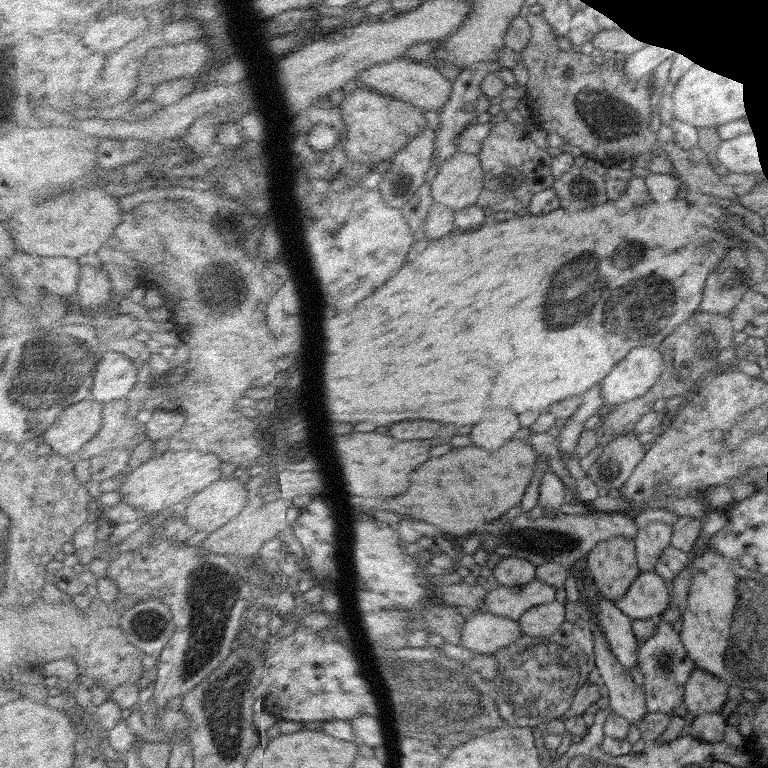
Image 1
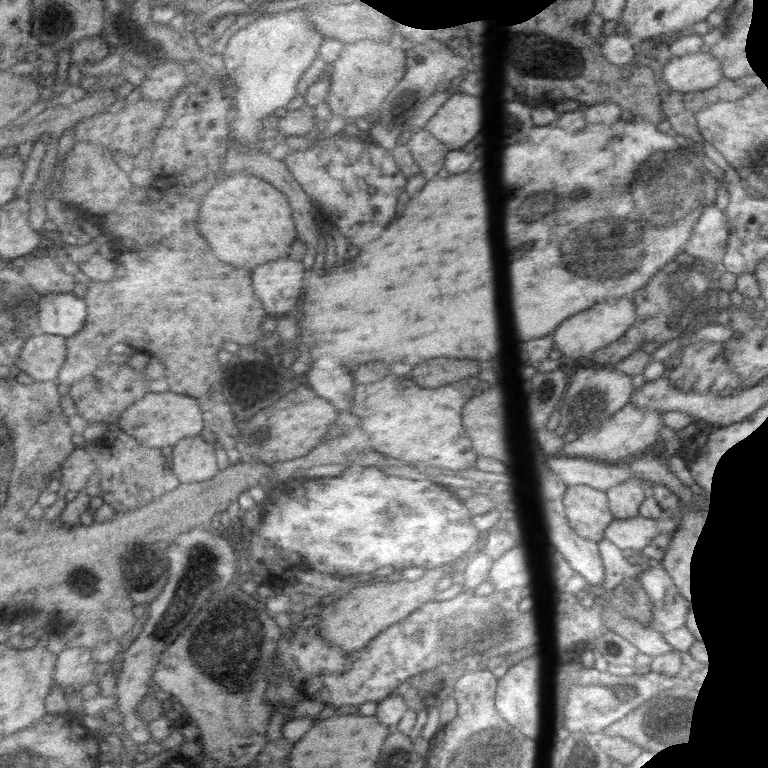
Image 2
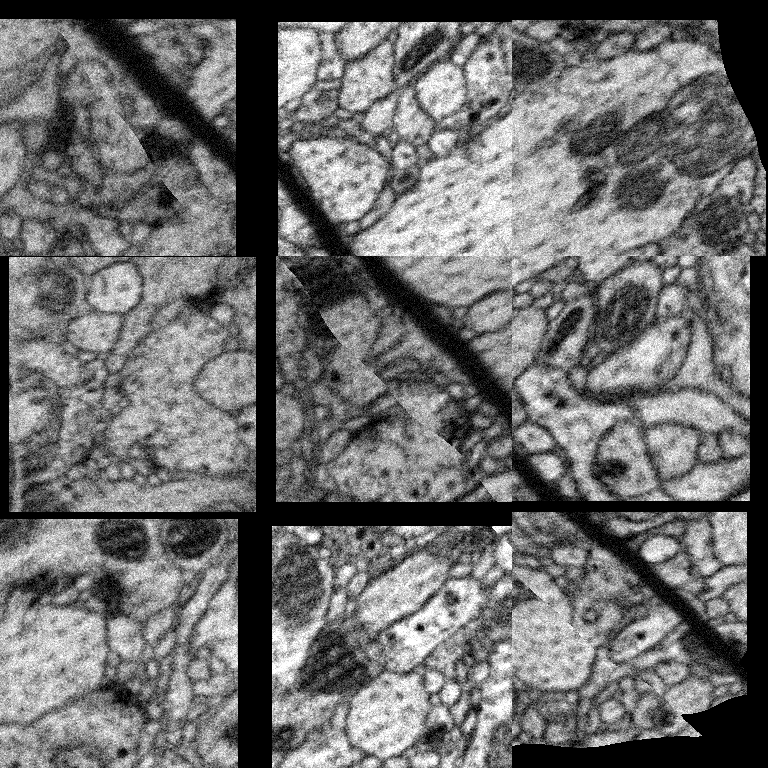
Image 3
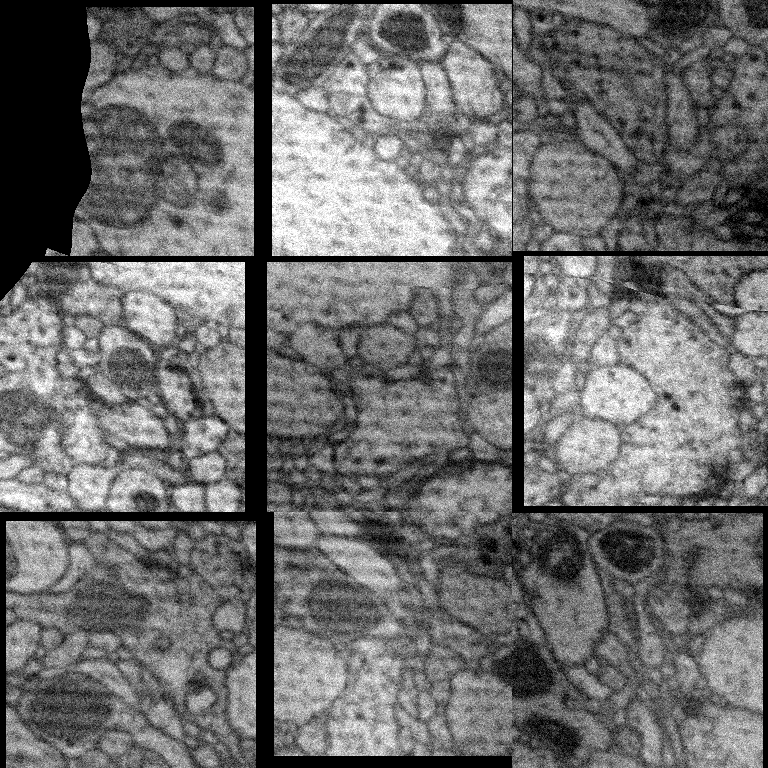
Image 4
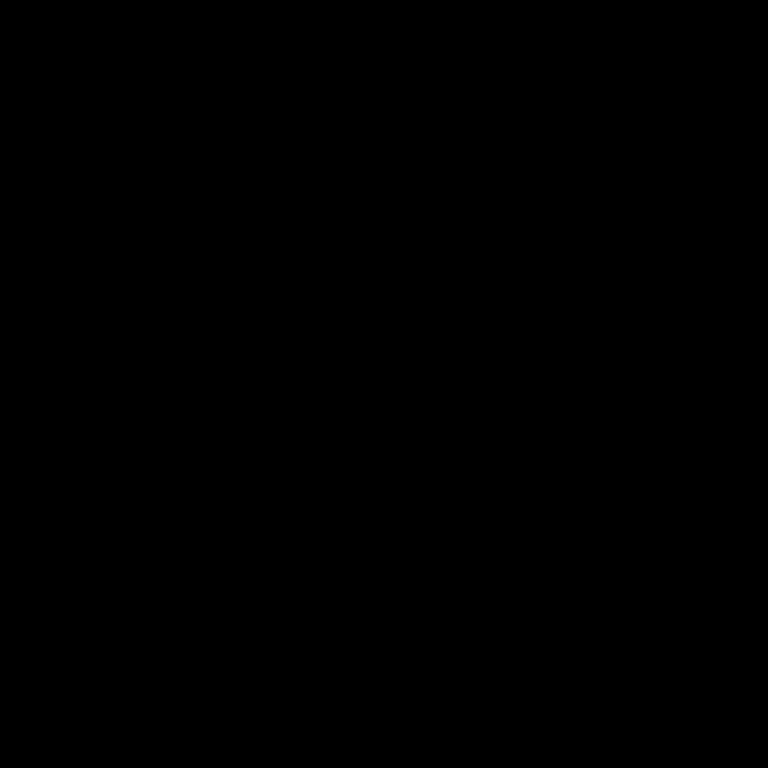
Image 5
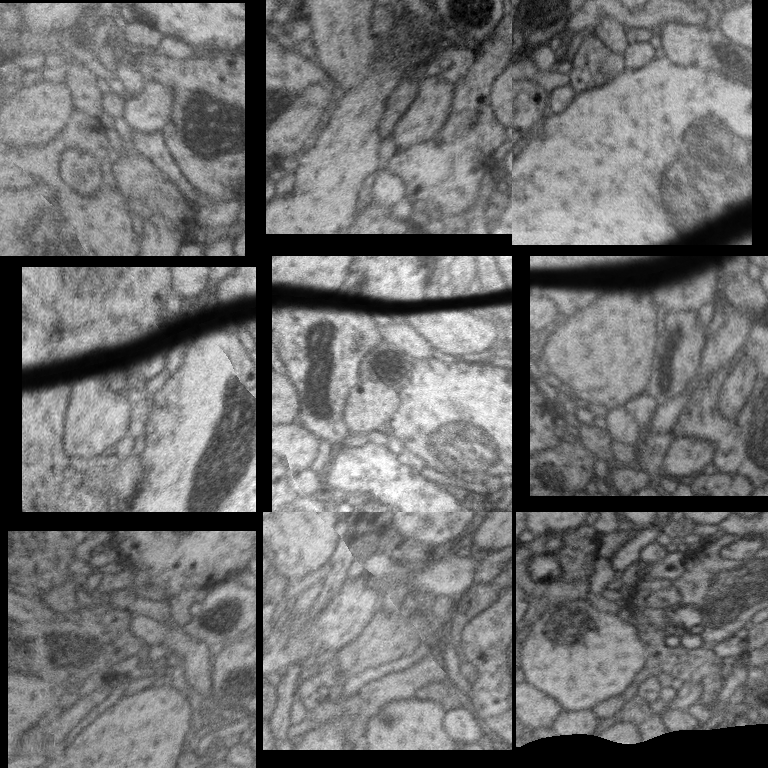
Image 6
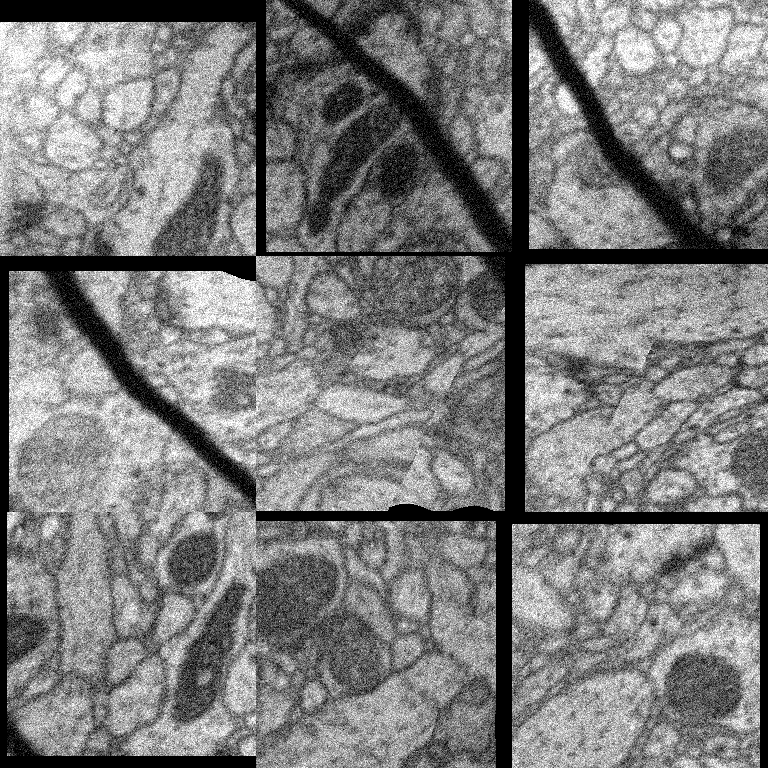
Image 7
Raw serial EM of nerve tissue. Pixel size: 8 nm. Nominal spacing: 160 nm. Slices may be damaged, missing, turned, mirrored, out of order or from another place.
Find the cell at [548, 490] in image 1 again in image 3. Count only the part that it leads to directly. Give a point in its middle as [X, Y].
[578, 424]

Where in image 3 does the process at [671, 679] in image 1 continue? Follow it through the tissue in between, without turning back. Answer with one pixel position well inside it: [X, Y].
[699, 537]

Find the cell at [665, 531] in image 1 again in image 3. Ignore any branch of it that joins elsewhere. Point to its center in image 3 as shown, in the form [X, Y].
[676, 452]

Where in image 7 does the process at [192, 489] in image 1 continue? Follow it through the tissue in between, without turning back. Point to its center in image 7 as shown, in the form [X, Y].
[274, 197]

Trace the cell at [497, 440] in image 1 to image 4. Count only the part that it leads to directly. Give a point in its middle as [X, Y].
[319, 347]

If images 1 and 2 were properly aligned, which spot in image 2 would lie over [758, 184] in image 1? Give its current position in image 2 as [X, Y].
[701, 111]

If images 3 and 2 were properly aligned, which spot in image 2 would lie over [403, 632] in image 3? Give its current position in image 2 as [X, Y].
[363, 669]

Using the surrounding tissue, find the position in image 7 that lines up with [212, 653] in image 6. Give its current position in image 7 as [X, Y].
[671, 647]

